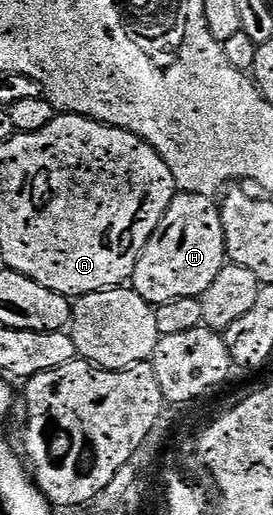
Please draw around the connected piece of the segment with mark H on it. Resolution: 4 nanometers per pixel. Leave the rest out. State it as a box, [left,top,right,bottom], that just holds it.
[132,191,226,306]

